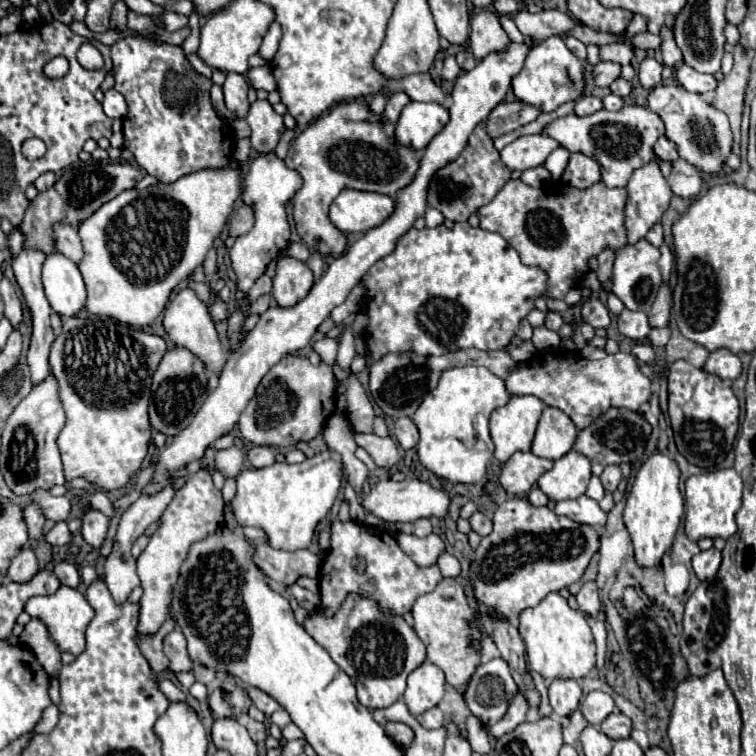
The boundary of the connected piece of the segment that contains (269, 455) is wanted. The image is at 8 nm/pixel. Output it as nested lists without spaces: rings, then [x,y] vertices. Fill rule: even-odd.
[[[248,450],[248,460],[254,468],[264,468],[264,466],[272,466],[276,460],[276,452],[274,450]]]

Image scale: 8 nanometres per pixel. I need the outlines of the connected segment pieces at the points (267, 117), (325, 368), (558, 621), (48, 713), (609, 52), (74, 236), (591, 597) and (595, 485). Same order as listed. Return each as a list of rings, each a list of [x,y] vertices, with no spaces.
[[[256,100],[250,106],[248,112],[248,124],[250,124],[250,142],[252,148],[260,154],[268,154],[274,152],[280,136],[284,134],[284,122],[282,116],[274,112],[274,108],[270,106],[268,100]]]
[[[286,354],[260,382],[256,396],[248,402],[240,416],[240,434],[256,446],[290,448],[296,442],[310,442],[316,438],[328,414],[336,408],[336,378],[328,364],[310,364],[306,356]]]
[[[550,592],[536,608],[528,608],[520,614],[520,636],[526,642],[528,664],[532,672],[538,672],[544,680],[582,680],[596,664],[596,646],[592,630],[578,610],[572,610],[558,592]]]
[[[51,704],[47,707],[43,714],[39,723],[34,728],[35,734],[46,734],[52,731],[59,720],[59,710],[56,705]]]
[[[614,42],[614,44],[600,46],[600,60],[618,62],[624,66],[630,64],[632,58],[634,58],[634,46],[628,42]]]
[[[56,224],[54,226],[54,236],[56,236],[56,250],[60,254],[64,254],[66,258],[70,258],[74,264],[80,264],[82,258],[84,258],[84,250],[82,250],[78,230],[74,230],[70,226]]]
[[[586,582],[576,594],[576,602],[578,602],[580,612],[596,618],[596,614],[600,612],[600,594],[596,588],[596,582]]]
[[[596,476],[590,478],[590,486],[588,486],[588,490],[586,490],[586,496],[592,498],[592,500],[596,500],[596,502],[602,500],[604,488],[602,488],[602,484],[600,484],[600,478],[596,478]]]

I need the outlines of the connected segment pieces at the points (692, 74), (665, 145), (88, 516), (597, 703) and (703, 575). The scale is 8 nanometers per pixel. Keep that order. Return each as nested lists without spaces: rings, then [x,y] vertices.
[[[682,64],[678,70],[676,70],[676,78],[680,82],[680,86],[688,92],[698,92],[698,94],[710,94],[716,90],[718,82],[712,74],[702,74],[702,72],[696,72],[692,70],[688,64]]]
[[[660,136],[656,146],[654,146],[654,154],[658,160],[678,160],[678,152],[676,152],[676,146],[666,138],[666,136]]]
[[[84,508],[82,536],[84,536],[84,540],[86,540],[92,548],[100,550],[100,548],[104,546],[108,528],[110,528],[110,518],[108,518],[108,516],[104,516],[100,510]]]
[[[600,690],[590,692],[590,694],[584,698],[584,702],[582,702],[582,706],[580,706],[580,712],[584,714],[584,718],[586,718],[592,726],[598,726],[608,714],[614,712],[614,700],[612,700],[612,696],[606,694],[606,692],[600,692]]]
[[[710,548],[706,552],[700,552],[692,558],[692,568],[698,576],[698,580],[710,580],[716,576],[718,568],[722,564],[722,554],[716,548]]]

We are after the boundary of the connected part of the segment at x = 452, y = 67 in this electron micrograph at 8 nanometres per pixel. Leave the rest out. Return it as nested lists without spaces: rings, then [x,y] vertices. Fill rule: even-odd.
[[[446,56],[446,60],[444,60],[444,70],[442,70],[442,74],[444,74],[444,78],[446,80],[454,80],[458,74],[460,74],[460,66],[456,64],[456,60],[454,60],[454,56]]]

